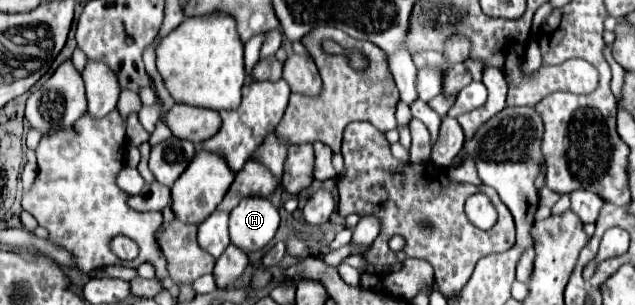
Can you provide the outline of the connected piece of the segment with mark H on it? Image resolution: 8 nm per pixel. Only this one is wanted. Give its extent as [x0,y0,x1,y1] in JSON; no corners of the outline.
[230,197,278,253]

